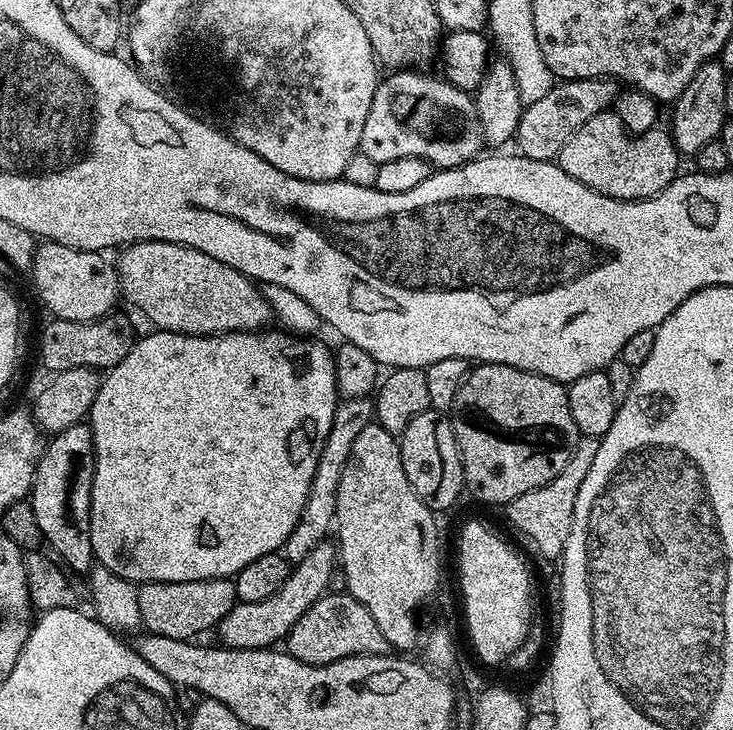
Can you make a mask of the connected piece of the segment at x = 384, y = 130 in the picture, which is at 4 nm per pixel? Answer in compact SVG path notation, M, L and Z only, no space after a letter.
M396 70L381 79L374 90L374 102L370 102L370 114L366 114L366 126L362 126L360 150L378 166L394 162L394 158L418 158L433 169L460 168L481 155L485 147L482 126L478 122L476 101L469 93L455 88L443 78L435 80L423 76L420 70Z

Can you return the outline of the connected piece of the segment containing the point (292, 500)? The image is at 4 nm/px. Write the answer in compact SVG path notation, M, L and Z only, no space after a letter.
M149 331L149 336L141 335L133 344L130 354L118 362L118 366L107 369L103 373L98 398L94 398L90 413L92 430L92 445L96 455L94 478L92 479L92 509L90 510L90 538L92 539L92 555L102 567L108 567L114 574L126 580L131 580L137 586L153 584L154 582L194 582L195 580L213 580L214 578L234 578L242 570L242 566L250 566L250 562L262 558L262 554L280 552L286 538L290 538L290 530L298 526L298 518L302 514L302 506L306 506L306 498L310 494L310 482L314 482L314 470L318 467L318 458L322 454L322 446L326 442L326 434L330 434L330 426L334 422L334 410L338 403L336 379L334 378L333 353L324 344L319 344L316 338L305 338L303 335L289 334L287 331L268 332L219 332L216 336L187 336L177 332Z

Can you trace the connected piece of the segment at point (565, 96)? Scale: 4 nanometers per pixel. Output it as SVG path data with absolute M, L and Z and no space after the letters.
M566 80L558 82L539 102L527 105L521 111L514 137L515 151L526 158L555 161L562 146L590 118L609 111L618 95L617 81Z

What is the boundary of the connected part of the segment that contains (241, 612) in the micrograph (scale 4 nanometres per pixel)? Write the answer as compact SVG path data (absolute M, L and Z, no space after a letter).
M331 541L319 543L314 550L306 554L304 560L295 561L289 571L286 582L278 589L278 594L270 594L270 598L262 598L262 602L237 603L222 618L218 626L219 643L225 648L271 648L279 645L287 637L288 631L329 591L332 575L338 572L338 548Z

